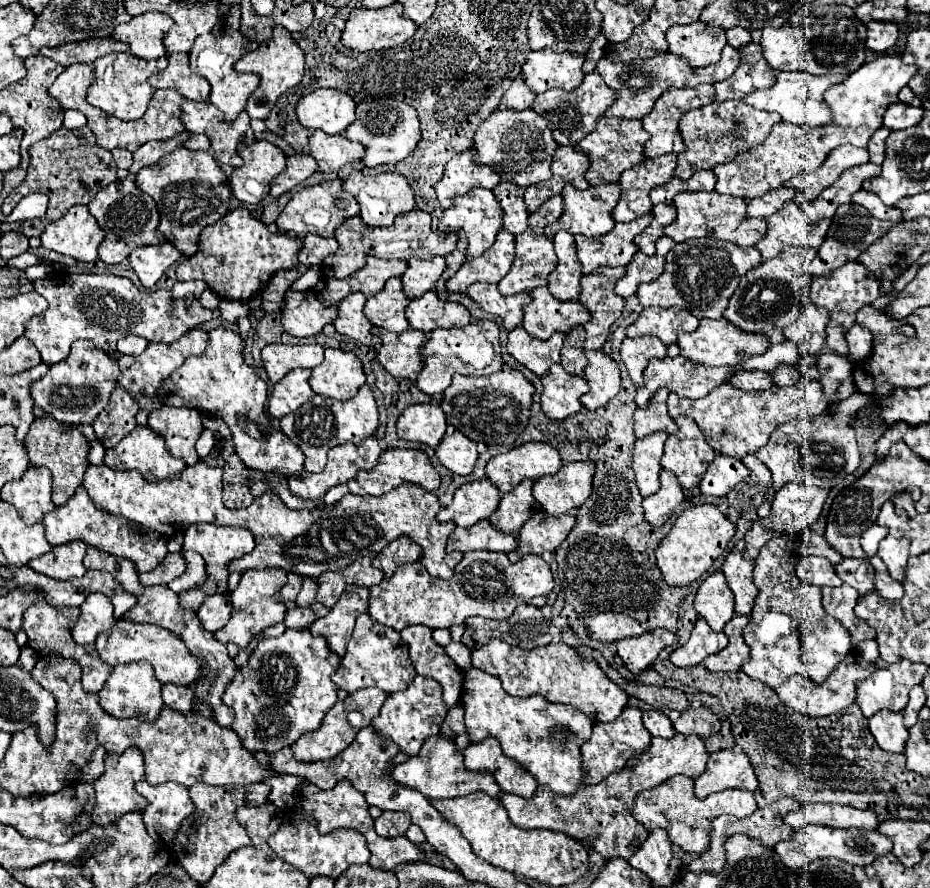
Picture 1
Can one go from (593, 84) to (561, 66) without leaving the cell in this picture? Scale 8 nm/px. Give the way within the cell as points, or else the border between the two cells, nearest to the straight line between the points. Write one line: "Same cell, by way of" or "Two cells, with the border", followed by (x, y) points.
Two cells, with the border (536, 94), (555, 88), (563, 89), (567, 92), (573, 91), (583, 83), (585, 74)

